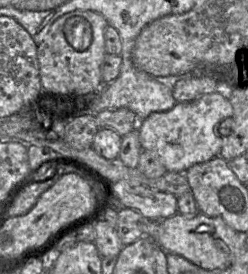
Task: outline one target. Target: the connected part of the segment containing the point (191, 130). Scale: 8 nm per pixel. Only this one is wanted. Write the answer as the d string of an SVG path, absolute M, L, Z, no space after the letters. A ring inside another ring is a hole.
M219 92L202 95L191 102L176 103L171 110L151 113L139 121L141 148L155 152L167 171L185 173L191 166L219 156L223 140L214 133L214 127L232 115L230 101Z

